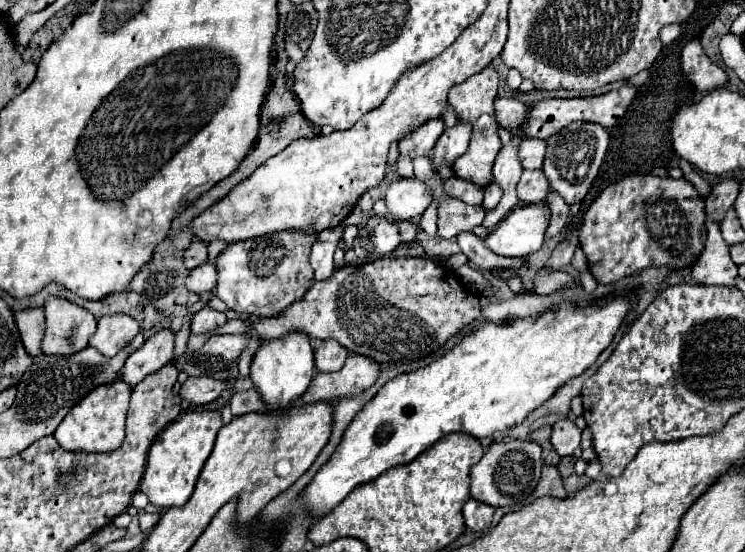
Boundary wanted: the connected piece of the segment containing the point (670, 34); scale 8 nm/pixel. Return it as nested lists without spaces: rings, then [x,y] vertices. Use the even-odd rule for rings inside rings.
[[[677,23],[665,25],[665,27],[661,29],[661,41],[663,41],[665,45],[669,45],[671,41],[675,41],[675,39],[679,37],[679,33],[681,33],[681,25],[677,25]]]

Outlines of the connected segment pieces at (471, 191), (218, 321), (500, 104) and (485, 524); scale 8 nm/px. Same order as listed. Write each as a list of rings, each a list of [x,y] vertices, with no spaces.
[[[459,177],[445,181],[443,191],[445,191],[445,195],[449,195],[453,199],[461,199],[463,203],[469,203],[469,205],[481,205],[483,203],[483,187],[479,187],[471,181],[459,179]]]
[[[203,307],[199,313],[193,315],[191,333],[207,333],[207,331],[213,331],[213,329],[221,327],[225,321],[227,321],[225,313],[219,313],[219,311],[211,309],[211,307]]]
[[[495,99],[497,123],[505,129],[517,129],[527,115],[527,105],[517,99]]]
[[[469,499],[463,505],[463,517],[465,517],[465,527],[467,531],[487,531],[491,525],[495,509],[489,507],[487,503]]]

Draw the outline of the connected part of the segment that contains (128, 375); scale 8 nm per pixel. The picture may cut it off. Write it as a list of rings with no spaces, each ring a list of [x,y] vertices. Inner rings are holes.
[[[163,329],[161,333],[153,335],[149,341],[143,343],[141,349],[137,349],[131,357],[127,357],[125,367],[121,369],[121,379],[131,387],[135,387],[147,375],[159,371],[173,359],[173,345],[175,333],[171,333],[169,329]]]

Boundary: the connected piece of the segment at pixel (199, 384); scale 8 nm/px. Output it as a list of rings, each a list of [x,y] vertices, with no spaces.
[[[187,377],[187,381],[181,385],[181,399],[187,399],[193,405],[203,407],[215,401],[223,389],[225,381],[217,381],[211,377]]]

